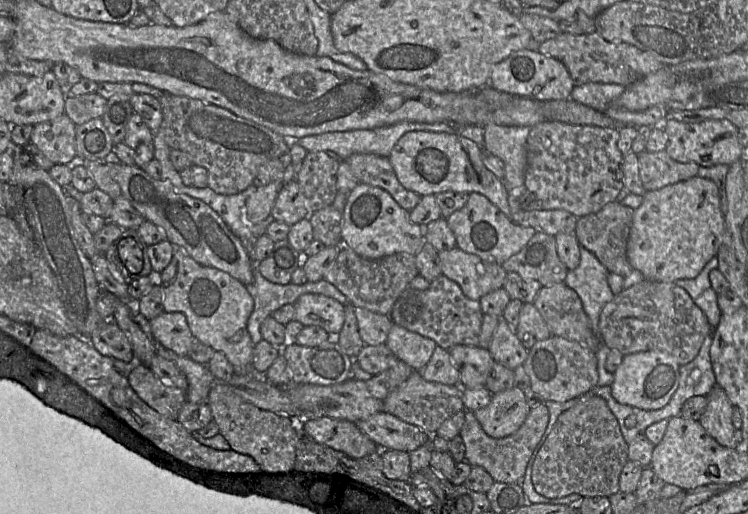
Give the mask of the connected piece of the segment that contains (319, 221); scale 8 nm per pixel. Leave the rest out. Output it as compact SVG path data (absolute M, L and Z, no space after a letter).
M329 206L309 215L313 239L322 242L325 247L341 243L342 213Z

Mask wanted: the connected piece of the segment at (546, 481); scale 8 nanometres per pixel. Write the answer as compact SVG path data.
M593 393L580 396L579 402L562 412L540 448L533 466L532 483L536 492L546 498L563 498L570 494L582 497L611 496L619 491L621 471L628 461L628 445L621 433L619 423L606 401Z

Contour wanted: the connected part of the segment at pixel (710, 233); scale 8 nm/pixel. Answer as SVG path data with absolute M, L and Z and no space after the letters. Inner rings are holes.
M699 176L677 182L675 184L667 185L658 190L648 191L642 196L641 205L634 210L632 222L630 226L629 236L627 240L627 258L634 270L642 273L645 280L653 280L660 282L675 282L679 279L693 279L696 278L702 271L705 264L714 256L717 255L718 248L724 237L724 215L721 211L721 204L719 198L719 191L713 181Z

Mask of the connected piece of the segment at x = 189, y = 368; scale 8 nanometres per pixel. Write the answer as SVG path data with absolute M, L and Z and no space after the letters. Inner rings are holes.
M155 340L155 351L165 358L173 360L185 374L188 381L187 401L205 403L212 385L216 382L206 365L199 364L188 356L179 356Z

